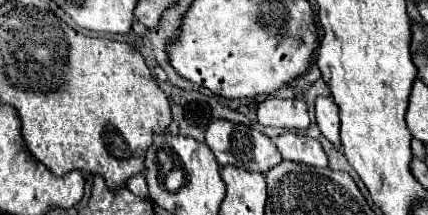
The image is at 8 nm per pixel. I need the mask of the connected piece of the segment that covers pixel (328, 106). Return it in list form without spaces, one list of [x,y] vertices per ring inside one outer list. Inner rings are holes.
[[[331,97],[315,99],[315,117],[321,133],[333,143],[339,145],[339,111]]]

